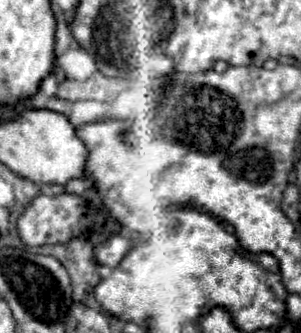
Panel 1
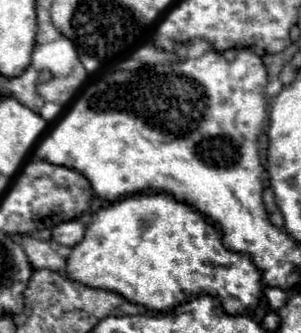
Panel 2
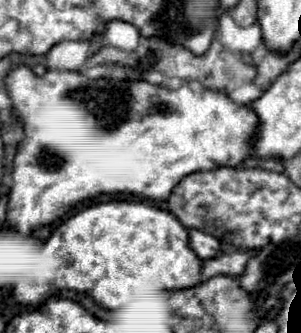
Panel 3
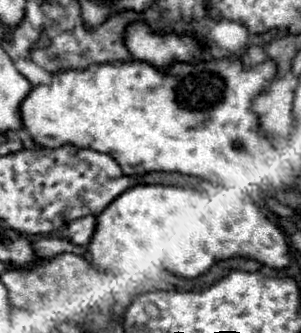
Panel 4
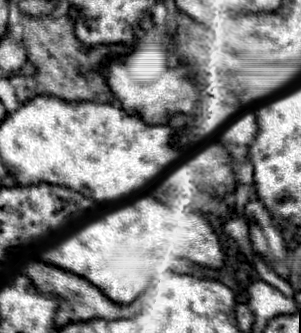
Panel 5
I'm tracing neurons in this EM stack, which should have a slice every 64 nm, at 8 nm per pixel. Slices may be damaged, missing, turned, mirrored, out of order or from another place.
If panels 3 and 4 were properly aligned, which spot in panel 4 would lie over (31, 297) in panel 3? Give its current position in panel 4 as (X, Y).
(274, 267)

